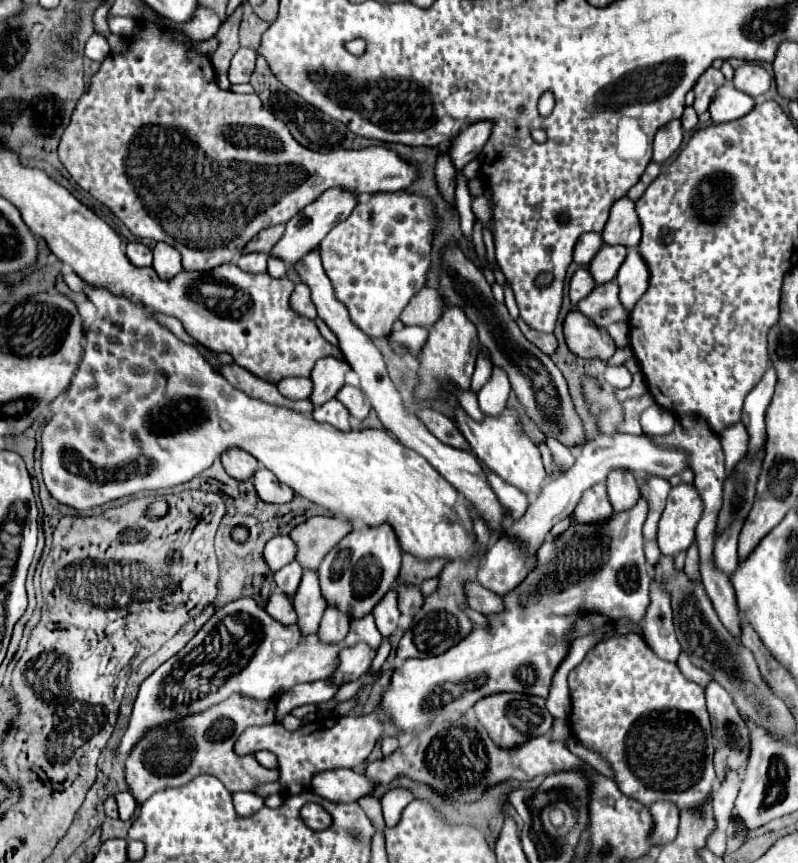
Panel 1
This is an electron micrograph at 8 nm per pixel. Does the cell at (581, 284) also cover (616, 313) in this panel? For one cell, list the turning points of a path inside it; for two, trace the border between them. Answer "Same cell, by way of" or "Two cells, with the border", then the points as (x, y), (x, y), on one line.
Two cells, with the border (576, 308), (577, 304), (582, 299), (585, 299), (597, 287), (597, 284)

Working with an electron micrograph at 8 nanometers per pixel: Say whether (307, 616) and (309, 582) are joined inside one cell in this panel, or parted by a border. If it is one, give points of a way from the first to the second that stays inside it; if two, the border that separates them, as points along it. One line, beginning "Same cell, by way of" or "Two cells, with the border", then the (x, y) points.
Same cell, by way of (313, 618)

